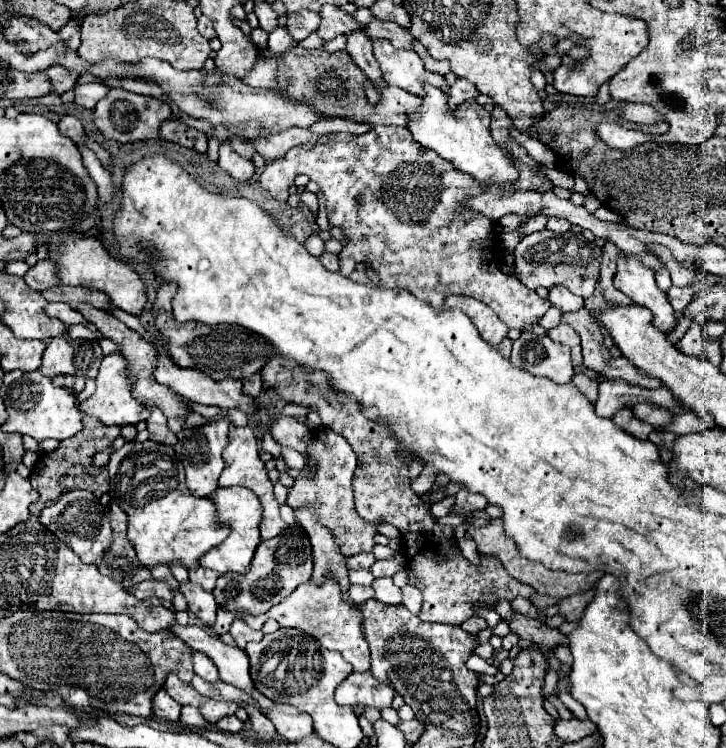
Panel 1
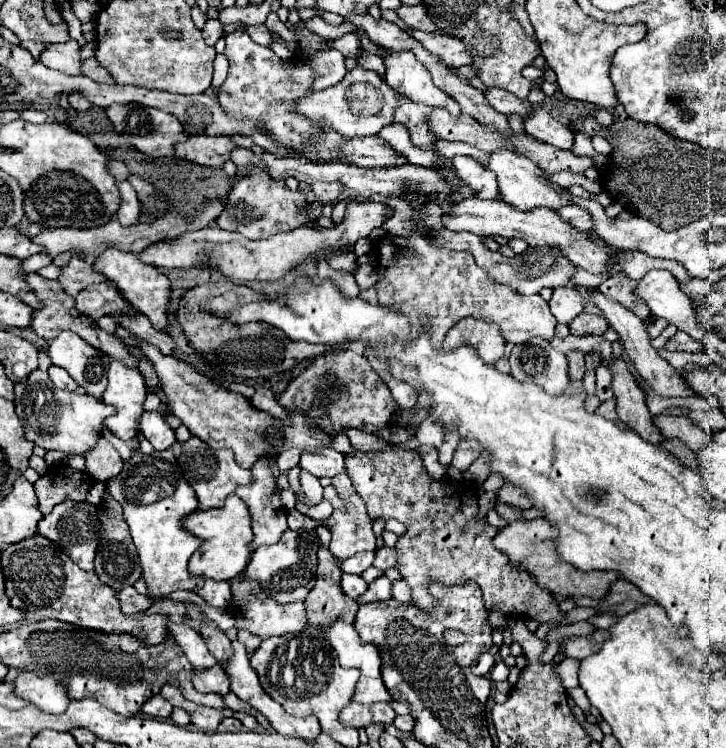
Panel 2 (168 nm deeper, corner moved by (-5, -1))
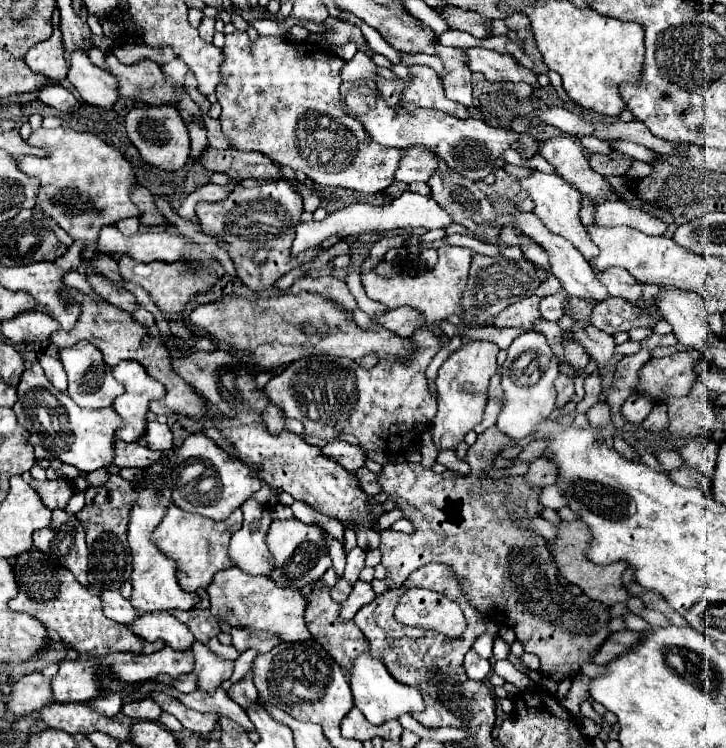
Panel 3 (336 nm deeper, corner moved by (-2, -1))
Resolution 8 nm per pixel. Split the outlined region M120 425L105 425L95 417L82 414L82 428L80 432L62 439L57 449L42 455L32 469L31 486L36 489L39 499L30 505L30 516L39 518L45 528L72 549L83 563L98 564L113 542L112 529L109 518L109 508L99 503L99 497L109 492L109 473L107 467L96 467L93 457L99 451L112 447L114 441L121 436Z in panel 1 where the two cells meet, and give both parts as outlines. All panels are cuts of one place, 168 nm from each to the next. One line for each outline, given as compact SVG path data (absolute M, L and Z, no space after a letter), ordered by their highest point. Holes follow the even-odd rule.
M82 414L82 428L80 432L62 439L57 449L42 455L36 466L32 469L31 486L36 489L39 499L30 505L30 516L38 518L43 509L59 501L64 493L74 490L87 490L101 497L109 492L109 473L107 467L96 467L93 457L99 451L112 447L114 441L121 436L120 425L105 425L95 417Z
M68 491L59 501L43 509L38 518L45 528L65 542L83 563L98 564L113 542L109 508L99 502L99 498L90 491Z

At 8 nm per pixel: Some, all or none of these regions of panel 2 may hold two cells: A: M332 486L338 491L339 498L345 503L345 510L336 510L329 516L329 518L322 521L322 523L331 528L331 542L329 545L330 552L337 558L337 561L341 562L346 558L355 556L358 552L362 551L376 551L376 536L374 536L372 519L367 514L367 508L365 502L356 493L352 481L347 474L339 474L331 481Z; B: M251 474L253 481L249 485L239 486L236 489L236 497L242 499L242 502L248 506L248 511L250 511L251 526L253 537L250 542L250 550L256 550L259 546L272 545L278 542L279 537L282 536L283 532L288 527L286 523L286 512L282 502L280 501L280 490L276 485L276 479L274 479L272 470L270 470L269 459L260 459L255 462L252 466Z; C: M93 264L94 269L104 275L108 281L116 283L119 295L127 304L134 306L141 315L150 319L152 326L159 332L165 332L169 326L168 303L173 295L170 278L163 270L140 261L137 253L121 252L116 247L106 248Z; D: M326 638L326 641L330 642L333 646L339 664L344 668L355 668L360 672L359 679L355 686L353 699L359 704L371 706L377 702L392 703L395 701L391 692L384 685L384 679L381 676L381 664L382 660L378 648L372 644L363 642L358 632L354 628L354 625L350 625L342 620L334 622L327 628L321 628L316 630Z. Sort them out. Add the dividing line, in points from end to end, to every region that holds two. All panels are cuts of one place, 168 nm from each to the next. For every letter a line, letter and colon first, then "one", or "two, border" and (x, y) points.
A: one
B: one
C: one
D: one

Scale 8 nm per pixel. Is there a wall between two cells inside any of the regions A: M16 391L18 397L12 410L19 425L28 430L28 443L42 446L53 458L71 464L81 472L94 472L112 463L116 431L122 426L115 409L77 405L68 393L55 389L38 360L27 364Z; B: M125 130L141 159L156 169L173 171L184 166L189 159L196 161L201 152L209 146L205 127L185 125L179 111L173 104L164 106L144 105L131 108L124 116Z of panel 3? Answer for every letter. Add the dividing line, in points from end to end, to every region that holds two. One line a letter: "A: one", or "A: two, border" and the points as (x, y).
A: one
B: two, border (187, 125), (189, 142), (190, 158)

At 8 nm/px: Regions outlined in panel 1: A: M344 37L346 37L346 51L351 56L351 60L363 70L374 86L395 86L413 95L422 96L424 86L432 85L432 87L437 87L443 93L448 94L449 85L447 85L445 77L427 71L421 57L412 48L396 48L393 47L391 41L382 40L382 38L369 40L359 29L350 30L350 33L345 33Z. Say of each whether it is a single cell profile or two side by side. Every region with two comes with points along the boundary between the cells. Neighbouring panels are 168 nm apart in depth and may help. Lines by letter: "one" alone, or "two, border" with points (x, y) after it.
A: two, border (372, 40), (372, 55), (379, 65), (382, 78), (388, 85)

